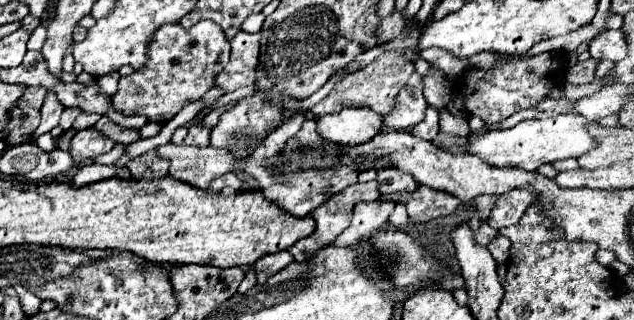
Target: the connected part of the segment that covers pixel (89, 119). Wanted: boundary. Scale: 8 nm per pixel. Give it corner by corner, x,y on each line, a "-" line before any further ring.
81,112
79,114
79,118
75,120
75,124
73,124
73,128
75,130
83,130
83,128
91,128
97,120
99,120
101,116
99,114
89,114
89,112

